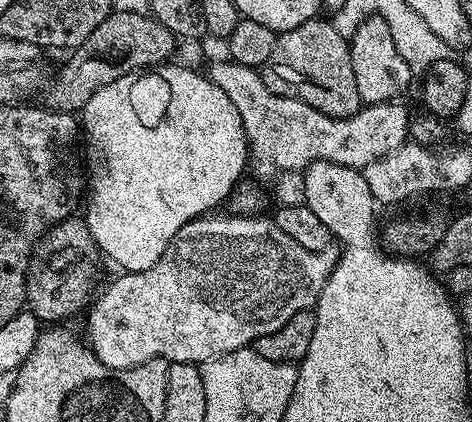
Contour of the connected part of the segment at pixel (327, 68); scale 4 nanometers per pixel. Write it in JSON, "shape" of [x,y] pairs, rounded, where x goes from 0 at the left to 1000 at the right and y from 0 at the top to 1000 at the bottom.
{"shape":[[[674,38],[633,57],[633,66],[593,73],[549,173],[578,223],[629,232],[703,280],[733,280],[769,249],[761,209],[752,209],[752,161],[744,161],[742,92],[684,43]]]}

